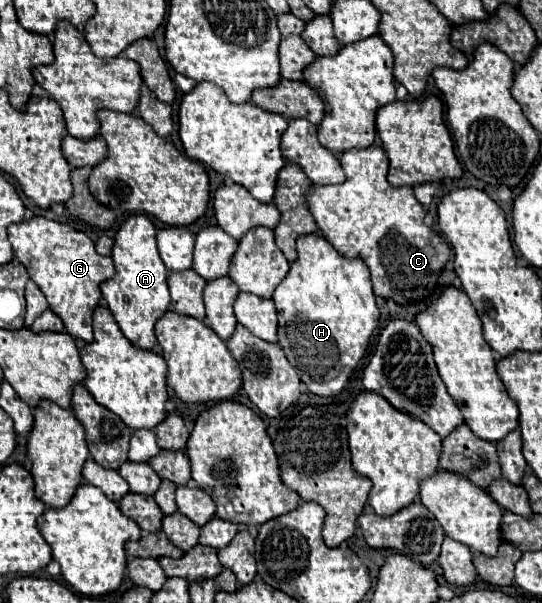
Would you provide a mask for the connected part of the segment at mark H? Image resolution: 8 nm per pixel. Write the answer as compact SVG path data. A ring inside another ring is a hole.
M309 233L297 239L297 259L291 263L289 275L273 291L273 301L279 315L279 347L285 351L289 363L299 373L301 381L311 393L337 395L349 381L353 369L367 351L369 337L373 335L379 319L379 307L371 289L369 267L361 259L341 255L323 235Z

